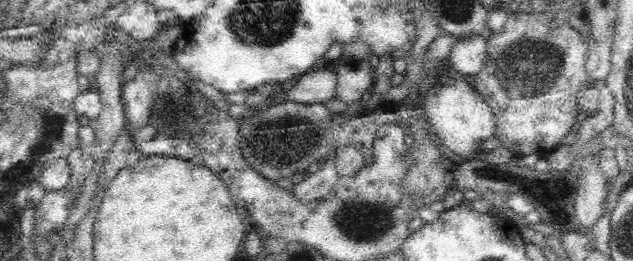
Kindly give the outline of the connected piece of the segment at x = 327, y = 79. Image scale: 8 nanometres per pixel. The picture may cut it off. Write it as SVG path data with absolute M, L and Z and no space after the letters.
M308 71L287 91L287 99L298 104L324 103L335 97L336 86L336 71Z

